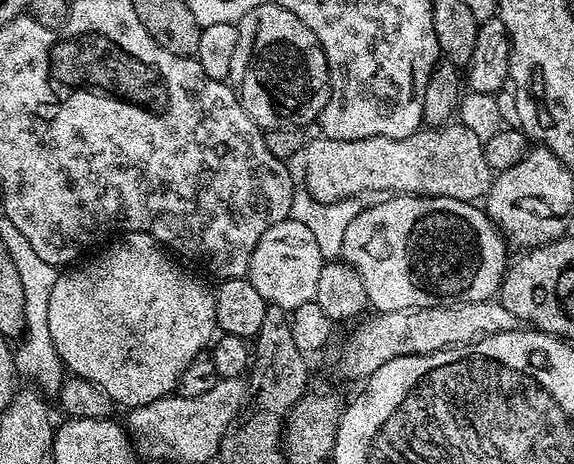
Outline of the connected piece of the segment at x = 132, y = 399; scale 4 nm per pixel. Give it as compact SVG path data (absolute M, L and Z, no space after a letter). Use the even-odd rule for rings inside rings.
M125 232L123 235L117 236L116 239L117 241L109 249L101 248L99 250L101 253L93 261L88 261L85 265L80 265L81 263L73 264L57 276L54 291L50 291L50 339L54 339L54 347L69 374L82 379L90 379L90 383L98 383L98 387L102 387L102 391L106 391L106 395L110 395L117 406L135 407L146 403L154 403L154 399L159 397L169 396L175 390L172 388L179 383L180 376L191 367L192 360L203 349L205 352L209 348L210 342L218 329L216 323L216 295L211 288L207 289L194 274L187 273L179 265L181 262L175 256L170 255L169 250L165 249L160 242L155 241L148 233Z

